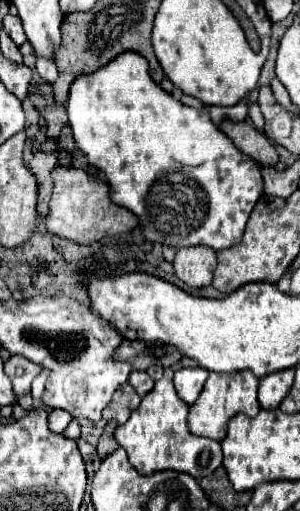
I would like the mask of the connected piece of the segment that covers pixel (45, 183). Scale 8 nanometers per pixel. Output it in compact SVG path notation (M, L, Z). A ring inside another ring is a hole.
M35 153L29 169L33 171L33 175L37 177L37 185L39 185L39 203L37 203L37 215L45 217L47 215L47 203L51 199L51 191L53 191L53 183L51 183L51 169L57 165L57 155L55 153Z

